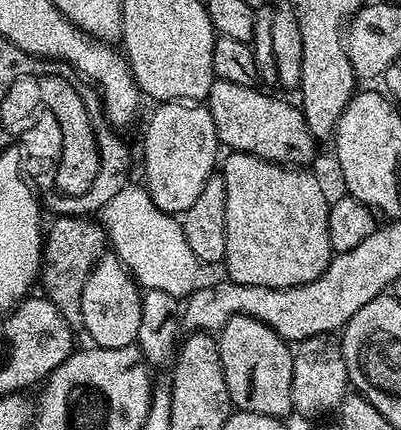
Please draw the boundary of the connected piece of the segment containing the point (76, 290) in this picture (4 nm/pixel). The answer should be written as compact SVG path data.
M79 214L60 215L52 224L50 222L47 224L44 254L38 276L39 286L44 286L43 298L52 302L55 309L58 309L58 313L73 329L80 329L84 326L82 289L92 276L96 262L103 259L106 254L106 236L102 224L87 214Z

